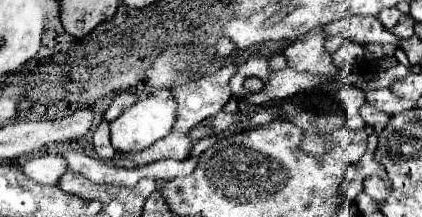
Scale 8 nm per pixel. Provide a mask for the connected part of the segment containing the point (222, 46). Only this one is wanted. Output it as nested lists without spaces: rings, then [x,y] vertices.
[[[221,36],[221,38],[217,40],[215,48],[217,48],[217,54],[219,54],[221,58],[229,58],[229,56],[231,56],[231,52],[233,52],[233,50],[237,50],[237,46],[235,46],[229,38],[225,38],[225,36]]]

